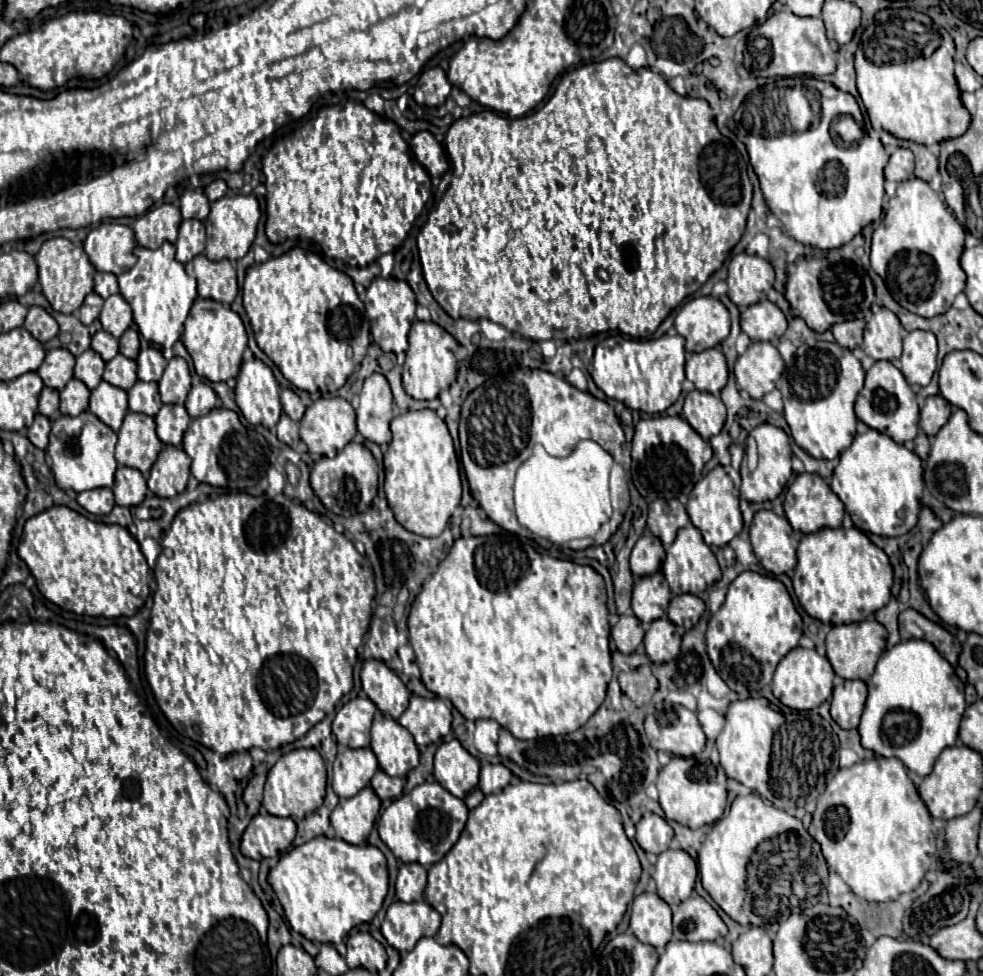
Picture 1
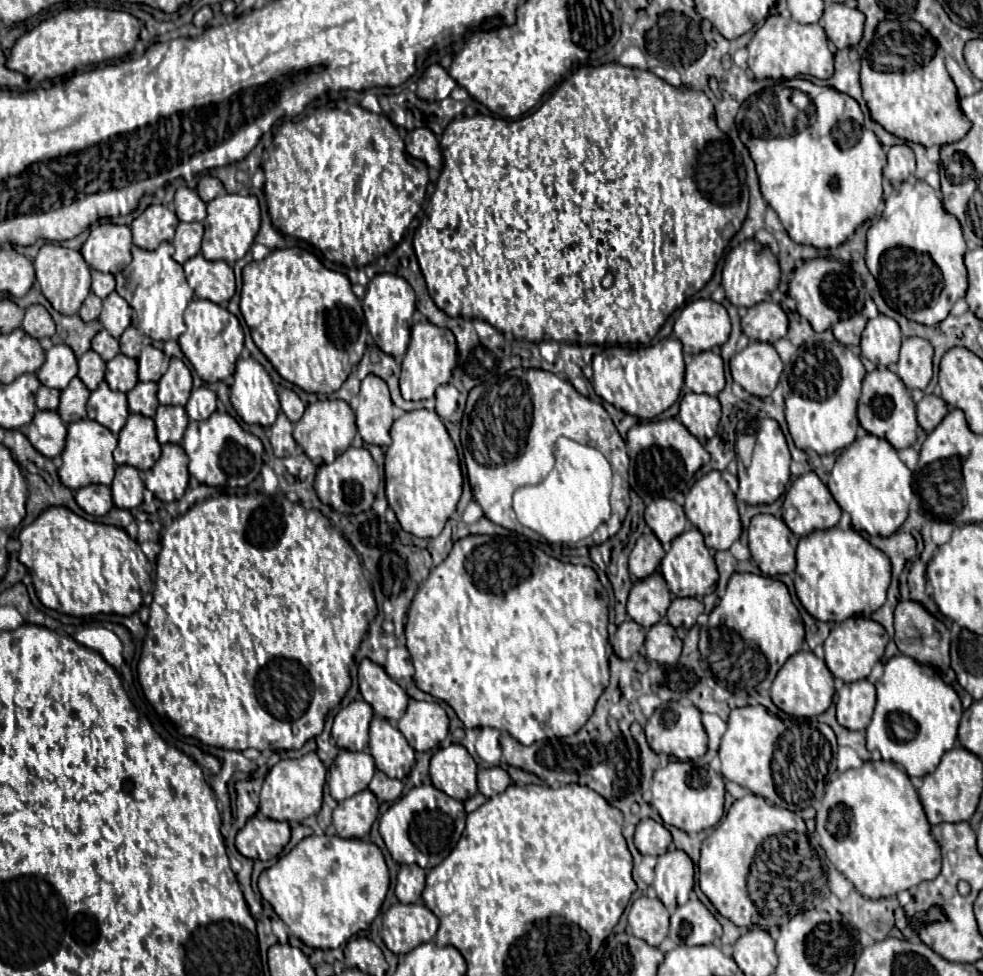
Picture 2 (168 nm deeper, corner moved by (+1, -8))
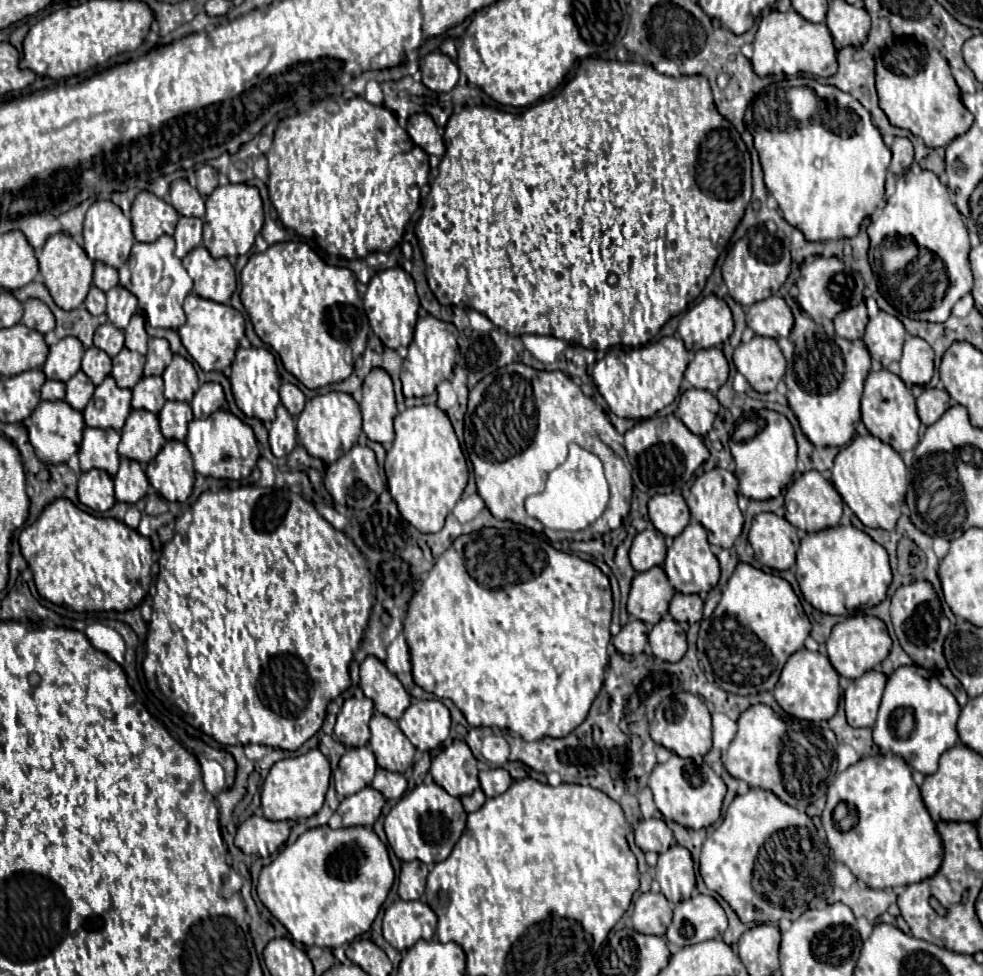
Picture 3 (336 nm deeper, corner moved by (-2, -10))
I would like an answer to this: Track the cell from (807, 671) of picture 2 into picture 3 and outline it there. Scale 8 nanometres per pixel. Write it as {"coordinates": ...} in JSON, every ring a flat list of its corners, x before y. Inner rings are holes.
{"coordinates":[[800,649,784,665,780,679,774,687,774,699,788,715,792,715,796,719,808,719,808,721,830,719,836,713,838,701,840,701,838,673,830,665,826,655,812,653,808,649]]}

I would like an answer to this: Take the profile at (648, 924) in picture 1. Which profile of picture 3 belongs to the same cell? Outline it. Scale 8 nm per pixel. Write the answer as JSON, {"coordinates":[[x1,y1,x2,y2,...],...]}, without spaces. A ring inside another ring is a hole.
{"coordinates":[[648,891,636,899,632,923,638,933,662,937,670,921,672,921,672,907,668,899,664,899,664,895]]}

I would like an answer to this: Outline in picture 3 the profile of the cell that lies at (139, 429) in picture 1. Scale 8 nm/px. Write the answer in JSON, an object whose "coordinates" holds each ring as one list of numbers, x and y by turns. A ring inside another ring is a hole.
{"coordinates":[[132,411,122,427,122,441,118,445,120,457,148,465,166,443,160,433,158,417,150,411]]}

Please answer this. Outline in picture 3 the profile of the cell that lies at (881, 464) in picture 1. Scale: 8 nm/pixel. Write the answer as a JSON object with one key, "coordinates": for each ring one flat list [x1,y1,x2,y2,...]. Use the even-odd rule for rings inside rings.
{"coordinates":[[858,435,836,455,832,467,832,485,866,527,890,531,900,519,900,509,908,489,908,471,900,453,896,453,890,445,882,443,874,435]]}

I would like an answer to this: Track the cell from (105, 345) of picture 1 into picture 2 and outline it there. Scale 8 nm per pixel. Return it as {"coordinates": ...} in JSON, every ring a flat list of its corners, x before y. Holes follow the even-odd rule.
{"coordinates":[[101,329,91,341,91,349,97,351,105,361,111,361,119,353,119,341,113,335,109,335,107,329]]}

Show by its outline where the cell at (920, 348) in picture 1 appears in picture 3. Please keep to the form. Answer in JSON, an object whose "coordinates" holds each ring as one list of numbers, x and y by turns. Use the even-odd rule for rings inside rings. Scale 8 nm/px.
{"coordinates":[[908,335,900,359,900,379,906,383,906,387,926,385,932,379,932,373,934,373,932,347,928,347,924,339]]}

